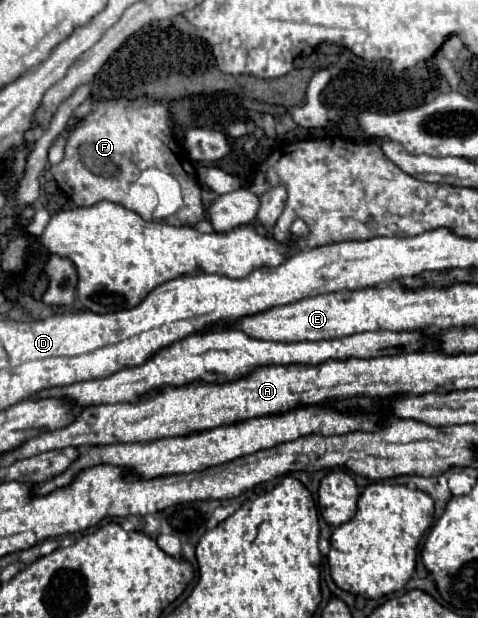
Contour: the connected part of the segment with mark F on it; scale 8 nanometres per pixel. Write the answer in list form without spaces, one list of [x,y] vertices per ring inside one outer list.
[[[145,98],[133,102],[99,102],[97,108],[87,114],[69,134],[63,160],[49,170],[59,188],[73,200],[75,206],[91,206],[99,200],[109,200],[135,210],[145,221],[156,221],[153,220],[153,212],[159,204],[159,196],[151,186],[145,184],[145,180],[139,178],[149,168],[169,172],[179,180],[183,190],[185,206],[162,221],[173,226],[195,226],[197,222],[205,220],[201,186],[197,184],[195,168],[187,162],[185,152],[175,144],[169,128],[169,110],[161,102]]]

